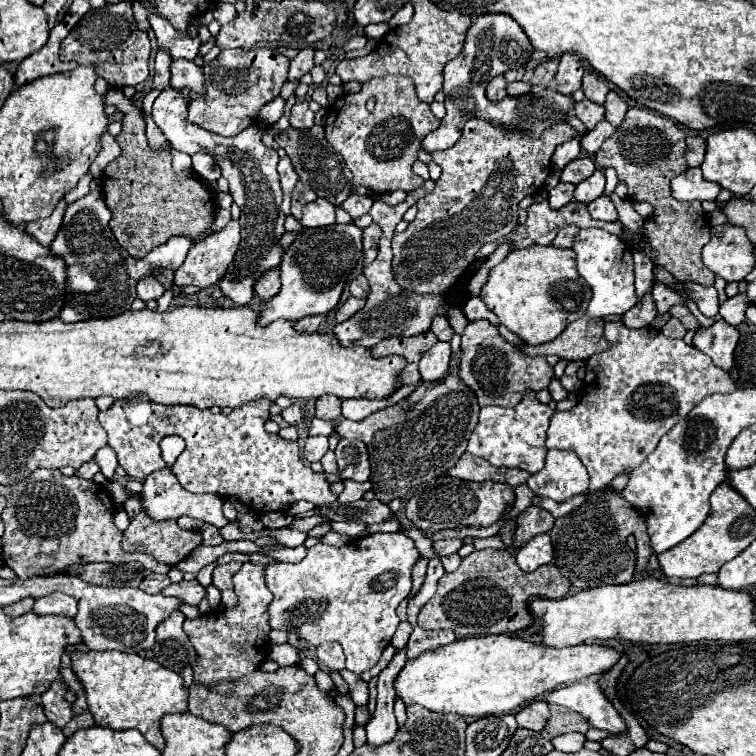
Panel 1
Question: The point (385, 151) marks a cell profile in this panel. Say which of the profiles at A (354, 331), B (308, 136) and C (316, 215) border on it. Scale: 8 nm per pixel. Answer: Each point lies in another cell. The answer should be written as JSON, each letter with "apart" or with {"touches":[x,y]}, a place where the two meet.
{"A":{"touches":[416,188]},"B":{"touches":[340,156]},"C":"apart"}

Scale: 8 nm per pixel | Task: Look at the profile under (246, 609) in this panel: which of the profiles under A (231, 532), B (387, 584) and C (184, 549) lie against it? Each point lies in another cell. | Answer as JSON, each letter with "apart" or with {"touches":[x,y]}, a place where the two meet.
{"A":"apart","B":{"touches":[272,597]},"C":"apart"}

